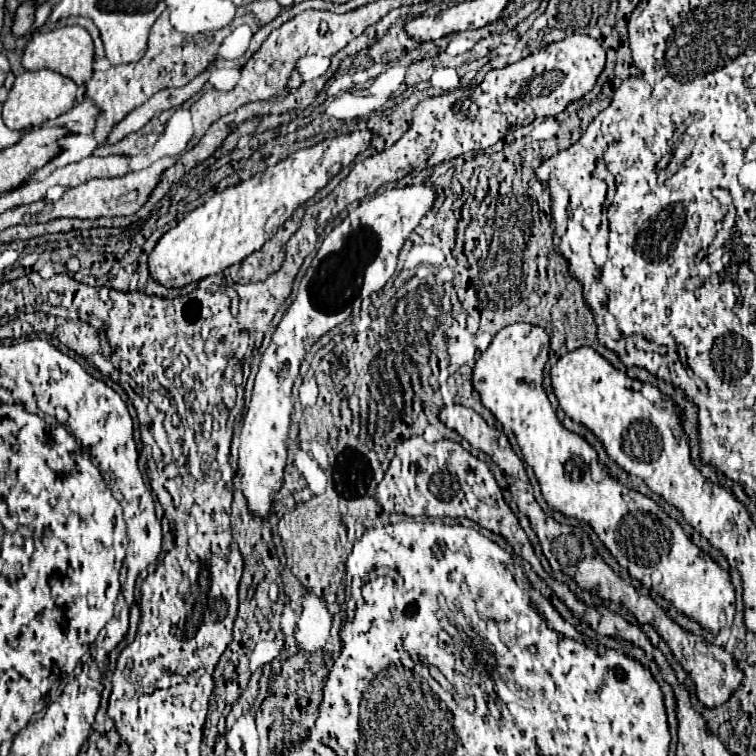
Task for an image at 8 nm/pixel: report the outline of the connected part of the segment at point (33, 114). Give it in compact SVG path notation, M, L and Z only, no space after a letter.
M37 70L23 72L15 78L15 84L9 92L9 98L3 104L3 120L11 130L37 130L43 122L53 120L65 112L69 112L75 104L77 84L53 70Z

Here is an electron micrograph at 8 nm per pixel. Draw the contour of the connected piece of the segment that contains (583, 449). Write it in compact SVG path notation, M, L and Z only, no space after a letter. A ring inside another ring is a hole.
M511 324L497 332L491 346L485 352L481 352L473 368L473 386L481 394L483 406L489 408L501 424L513 430L525 462L533 468L541 484L541 492L547 504L565 516L573 516L577 520L591 524L599 540L609 548L615 560L629 570L633 578L653 588L657 594L669 600L679 612L697 620L705 630L719 632L723 626L731 626L735 616L735 586L731 582L729 572L723 570L699 546L695 546L689 540L689 536L683 532L679 522L669 518L667 512L655 500L651 500L649 496L637 490L625 488L617 478L613 478L609 470L599 464L593 446L583 436L567 430L559 422L543 388L543 368L547 360L549 360L549 334L539 326Z

